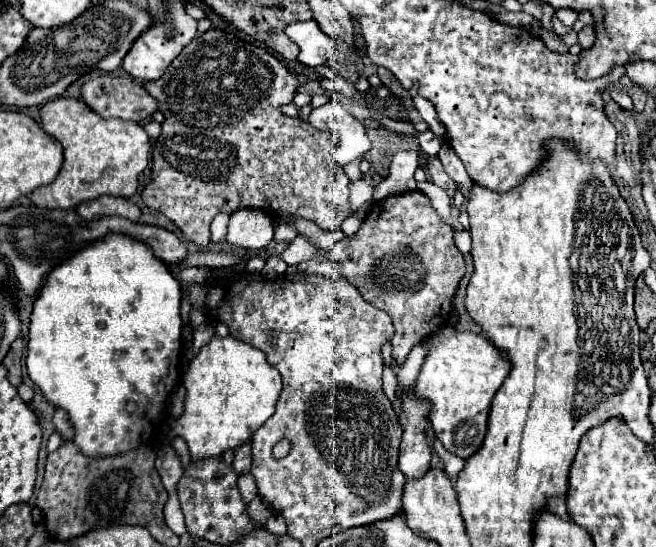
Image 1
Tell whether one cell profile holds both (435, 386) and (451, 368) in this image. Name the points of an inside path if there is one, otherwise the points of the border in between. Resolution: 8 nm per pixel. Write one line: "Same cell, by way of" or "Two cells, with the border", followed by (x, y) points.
Same cell, by way of (445, 378)

